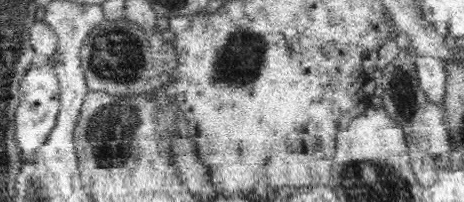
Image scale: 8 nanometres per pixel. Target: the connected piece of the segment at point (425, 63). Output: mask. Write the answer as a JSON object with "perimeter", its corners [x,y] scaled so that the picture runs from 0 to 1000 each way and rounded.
{"perimeter":[[[892,267],[892,327],[897,327],[905,431],[918,455],[920,485],[940,510],[955,510],[963,401],[959,302]]]}

